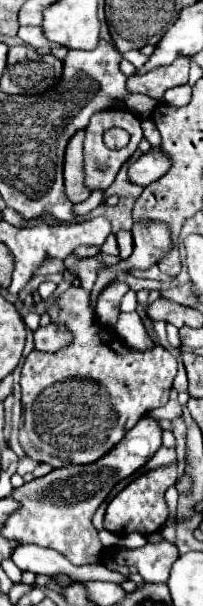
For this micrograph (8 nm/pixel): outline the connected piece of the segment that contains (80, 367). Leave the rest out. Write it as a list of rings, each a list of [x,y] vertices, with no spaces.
[[[71,286],[63,296],[47,310],[53,324],[65,326],[73,340],[65,348],[47,354],[33,350],[21,368],[21,390],[23,390],[23,426],[19,430],[19,442],[25,454],[37,462],[45,462],[53,468],[69,464],[91,464],[99,456],[105,456],[115,444],[129,432],[139,418],[169,400],[171,382],[177,374],[177,358],[163,346],[153,346],[145,352],[133,352],[123,346],[123,340],[113,328],[105,328],[97,320],[91,306],[91,292]]]

